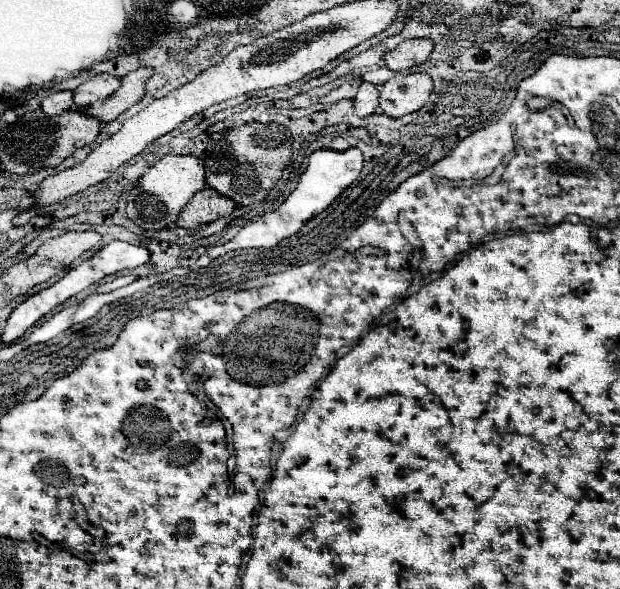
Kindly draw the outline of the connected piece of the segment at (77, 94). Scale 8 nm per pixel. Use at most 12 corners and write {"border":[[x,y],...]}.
{"border":[[98,73],[74,91],[74,103],[88,107],[112,95],[120,79]]}

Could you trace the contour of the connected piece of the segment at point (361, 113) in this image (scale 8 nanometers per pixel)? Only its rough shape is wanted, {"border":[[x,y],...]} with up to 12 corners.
{"border":[[362,83],[354,97],[358,117],[370,117],[378,107],[378,89]]}

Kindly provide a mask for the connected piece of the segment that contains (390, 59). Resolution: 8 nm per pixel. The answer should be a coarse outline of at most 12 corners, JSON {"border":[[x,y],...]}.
{"border":[[430,39],[400,43],[384,55],[390,71],[408,71],[434,49]]}

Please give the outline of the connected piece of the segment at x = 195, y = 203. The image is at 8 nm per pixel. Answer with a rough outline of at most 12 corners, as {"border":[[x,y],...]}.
{"border":[[206,187],[188,201],[176,225],[212,223],[234,211],[232,199]]}

